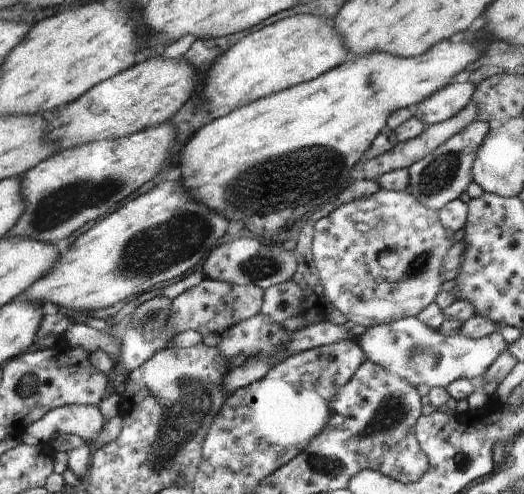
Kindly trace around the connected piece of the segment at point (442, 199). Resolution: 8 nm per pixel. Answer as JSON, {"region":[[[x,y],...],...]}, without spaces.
{"region":[[[475,121],[466,126],[459,134],[454,134],[435,150],[408,168],[409,184],[407,190],[416,199],[434,211],[441,210],[448,202],[459,199],[474,180],[472,166],[485,135],[489,132],[489,123]]]}

